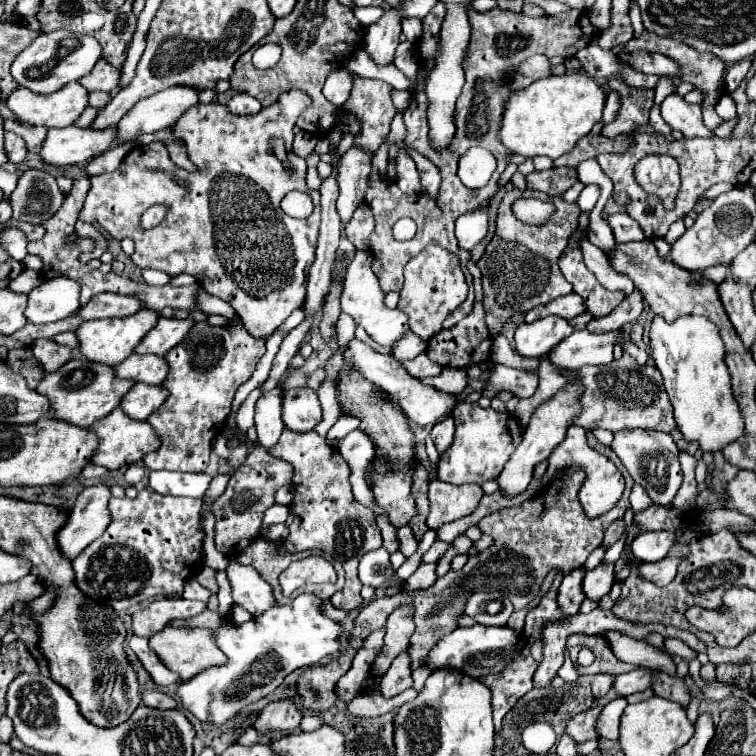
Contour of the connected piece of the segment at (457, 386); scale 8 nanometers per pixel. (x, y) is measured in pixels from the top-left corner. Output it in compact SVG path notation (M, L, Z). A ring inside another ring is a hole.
M443 368L439 376L433 378L419 378L423 384L435 386L443 392L458 394L461 393L468 385L468 375L465 369L460 368Z

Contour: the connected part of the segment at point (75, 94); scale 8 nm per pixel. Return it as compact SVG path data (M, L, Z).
M79 82L67 84L59 92L35 94L27 88L17 88L7 106L25 124L45 128L65 128L75 124L89 104L89 90Z

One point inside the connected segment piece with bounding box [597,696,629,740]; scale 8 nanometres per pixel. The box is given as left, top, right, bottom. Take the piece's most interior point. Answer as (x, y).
(608, 726)

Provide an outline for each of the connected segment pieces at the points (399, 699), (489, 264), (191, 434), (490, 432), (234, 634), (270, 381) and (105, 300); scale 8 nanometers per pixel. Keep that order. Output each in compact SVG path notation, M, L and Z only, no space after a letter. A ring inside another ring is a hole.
M409 688L407 692L395 696L395 698L383 698L381 694L357 694L349 704L347 704L347 714L349 716L361 716L361 718L371 718L371 716L381 716L391 712L393 708L403 706L405 702L413 700L417 692Z
M517 188L507 190L499 208L497 208L497 222L495 222L495 236L487 244L483 256L477 262L477 268L481 270L481 284L483 284L483 308L487 314L487 328L491 336L501 334L503 324L513 318L515 314L527 314L531 308L539 304L547 304L555 300L557 296L571 294L571 284L563 278L563 274L557 268L557 260L563 254L563 250L569 244L569 238L579 228L579 206L567 204L561 196L559 200L549 198L545 192L525 190L519 192ZM521 196L533 196L539 200L553 202L557 212L549 218L543 226L527 226L513 218L511 214L511 202Z
M239 318L229 320L227 326L197 322L191 334L187 334L187 340L165 356L171 368L163 382L169 390L169 398L147 418L161 438L161 448L143 458L145 466L151 464L177 472L205 472L209 466L211 442L227 424L233 396L237 388L251 378L263 354L265 340L255 340Z
M459 402L455 408L455 440L449 450L439 458L437 478L451 484L483 484L485 480L497 478L511 458L513 450L521 442L523 428L507 412L495 412L493 408L483 410L471 402Z
M299 594L291 604L287 606L275 606L263 616L252 618L250 621L236 628L225 628L228 622L222 620L221 628L215 632L217 646L225 652L229 662L223 668L209 668L209 672L201 672L199 676L193 676L185 684L179 686L177 696L181 698L183 706L195 714L199 720L223 724L229 718L233 718L243 706L271 694L287 674L291 674L297 668L303 666L315 666L327 656L337 656L341 650L341 634L343 628L339 622L327 618L323 614L323 600L313 594Z
M305 318L297 328L293 328L293 330L285 336L285 340L283 340L283 344L281 344L281 348L279 348L275 360L273 360L273 368L271 368L271 372L269 372L269 378L261 384L261 392L267 392L267 390L271 390L271 388L275 388L275 386L279 384L279 380L281 380L283 372L287 370L291 358L297 354L301 342L303 342L303 338L305 338L305 334L309 332L311 322L313 322L313 318Z
M97 294L89 300L87 306L77 310L77 316L83 320L97 320L97 318L117 318L117 316L131 316L141 310L139 300L121 294Z

